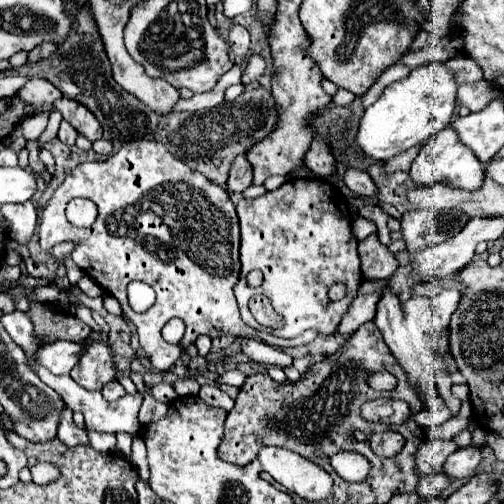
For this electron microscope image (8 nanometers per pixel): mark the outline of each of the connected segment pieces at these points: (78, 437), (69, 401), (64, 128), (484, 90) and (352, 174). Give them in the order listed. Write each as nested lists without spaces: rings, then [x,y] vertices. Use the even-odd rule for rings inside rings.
[[[67,408],[67,412],[63,412],[63,420],[59,422],[59,432],[57,438],[67,446],[67,448],[77,448],[77,446],[85,446],[89,444],[87,438],[87,430],[81,430],[73,424],[73,412]]]
[[[35,368],[35,374],[51,388],[55,388],[65,404],[73,410],[73,412],[81,412],[85,416],[85,426],[87,430],[95,430],[95,432],[105,432],[105,434],[117,434],[117,432],[129,432],[129,434],[137,434],[137,414],[139,414],[139,406],[143,402],[141,392],[139,394],[125,394],[121,400],[117,402],[107,402],[101,392],[89,392],[85,388],[81,388],[79,384],[75,384],[71,380],[71,376],[55,376],[51,372],[45,372],[45,368]]]
[[[61,122],[61,128],[59,128],[59,140],[61,142],[65,142],[65,144],[73,144],[75,142],[75,138],[77,138],[77,130],[69,124],[69,122]]]
[[[485,80],[473,82],[473,84],[459,84],[457,86],[457,104],[467,106],[471,112],[479,112],[487,100],[493,100],[499,96],[501,90],[497,90],[493,84],[487,84]]]
[[[347,168],[345,174],[345,184],[351,192],[365,196],[365,198],[379,198],[379,188],[375,186],[373,178],[365,172],[365,170],[357,170],[357,168]]]

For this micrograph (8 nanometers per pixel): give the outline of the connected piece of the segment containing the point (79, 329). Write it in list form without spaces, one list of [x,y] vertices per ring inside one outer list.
[[[31,302],[29,316],[35,324],[35,332],[49,342],[68,340],[79,343],[91,334],[91,328],[85,322],[71,318],[65,312],[53,310],[41,302]]]

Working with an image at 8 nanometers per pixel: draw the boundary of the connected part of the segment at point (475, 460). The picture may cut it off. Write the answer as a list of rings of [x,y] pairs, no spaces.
[[[469,444],[465,448],[455,450],[445,464],[445,474],[449,474],[453,480],[461,480],[467,478],[471,474],[475,474],[477,466],[481,462],[481,446]]]

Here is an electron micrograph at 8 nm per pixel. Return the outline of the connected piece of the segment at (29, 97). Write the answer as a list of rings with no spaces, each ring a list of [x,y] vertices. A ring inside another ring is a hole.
[[[33,78],[33,80],[27,80],[27,84],[17,92],[17,96],[29,106],[45,106],[61,98],[61,92],[51,82],[43,78]]]

